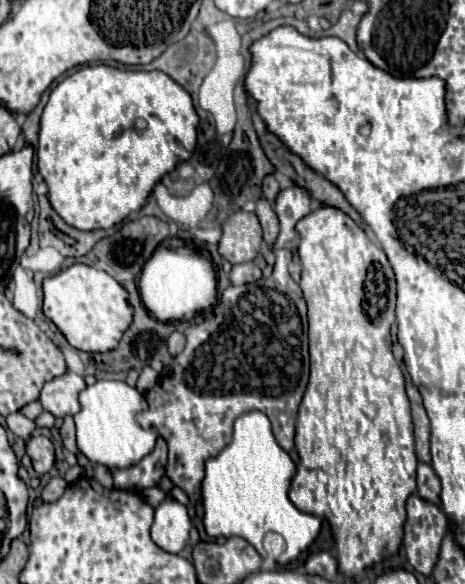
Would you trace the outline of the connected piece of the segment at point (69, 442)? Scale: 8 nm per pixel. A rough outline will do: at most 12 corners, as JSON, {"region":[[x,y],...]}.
{"region":[[67,416],[61,432],[63,446],[77,456],[75,423],[73,416]]}

